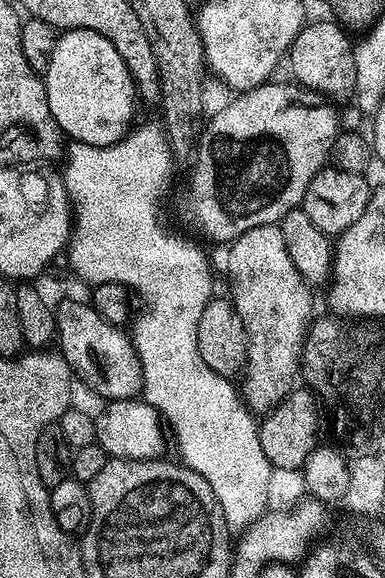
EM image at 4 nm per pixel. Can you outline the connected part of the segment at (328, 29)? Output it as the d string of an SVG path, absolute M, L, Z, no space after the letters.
M312 21L304 25L295 40L289 45L286 53L287 63L290 62L291 76L307 91L315 92L331 98L348 97L356 89L357 71L354 70L353 43L349 35L335 21Z

